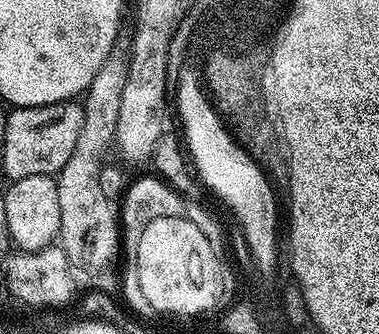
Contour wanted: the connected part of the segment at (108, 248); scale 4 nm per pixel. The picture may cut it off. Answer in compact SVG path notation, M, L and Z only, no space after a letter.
M115 55L106 57L91 86L83 93L83 126L79 126L75 150L71 158L67 158L67 166L63 166L55 177L59 190L59 218L65 216L65 240L59 245L63 251L69 248L69 252L73 252L71 264L77 264L77 272L81 272L85 280L93 280L93 289L107 293L109 284L118 282L111 266L123 248L118 209L99 186L105 151L115 140L123 86L127 86L129 61L124 55Z

